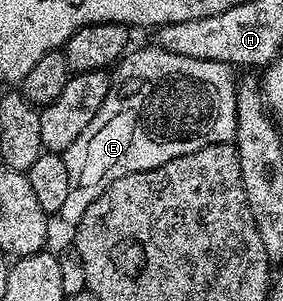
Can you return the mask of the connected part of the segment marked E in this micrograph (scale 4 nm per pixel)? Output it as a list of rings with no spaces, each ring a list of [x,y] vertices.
[[[149,44],[145,50],[134,50],[125,53],[115,67],[114,73],[111,75],[112,87],[108,89],[108,95],[102,108],[98,108],[98,116],[94,116],[94,120],[90,120],[86,132],[82,132],[82,136],[78,136],[78,140],[74,140],[74,144],[70,144],[70,148],[63,153],[66,172],[70,176],[70,192],[66,196],[66,204],[62,204],[60,209],[59,221],[69,222],[69,224],[80,222],[86,208],[90,208],[90,204],[94,204],[94,200],[98,200],[98,196],[102,196],[102,192],[106,192],[106,188],[110,188],[110,184],[114,184],[114,180],[122,180],[122,176],[143,170],[153,170],[178,156],[198,152],[198,148],[206,148],[210,144],[218,144],[219,142],[232,142],[236,137],[236,84],[238,78],[237,75],[232,75],[235,74],[233,67],[227,66],[225,62],[194,60],[190,56],[178,56],[174,52],[160,49],[155,44]]]

